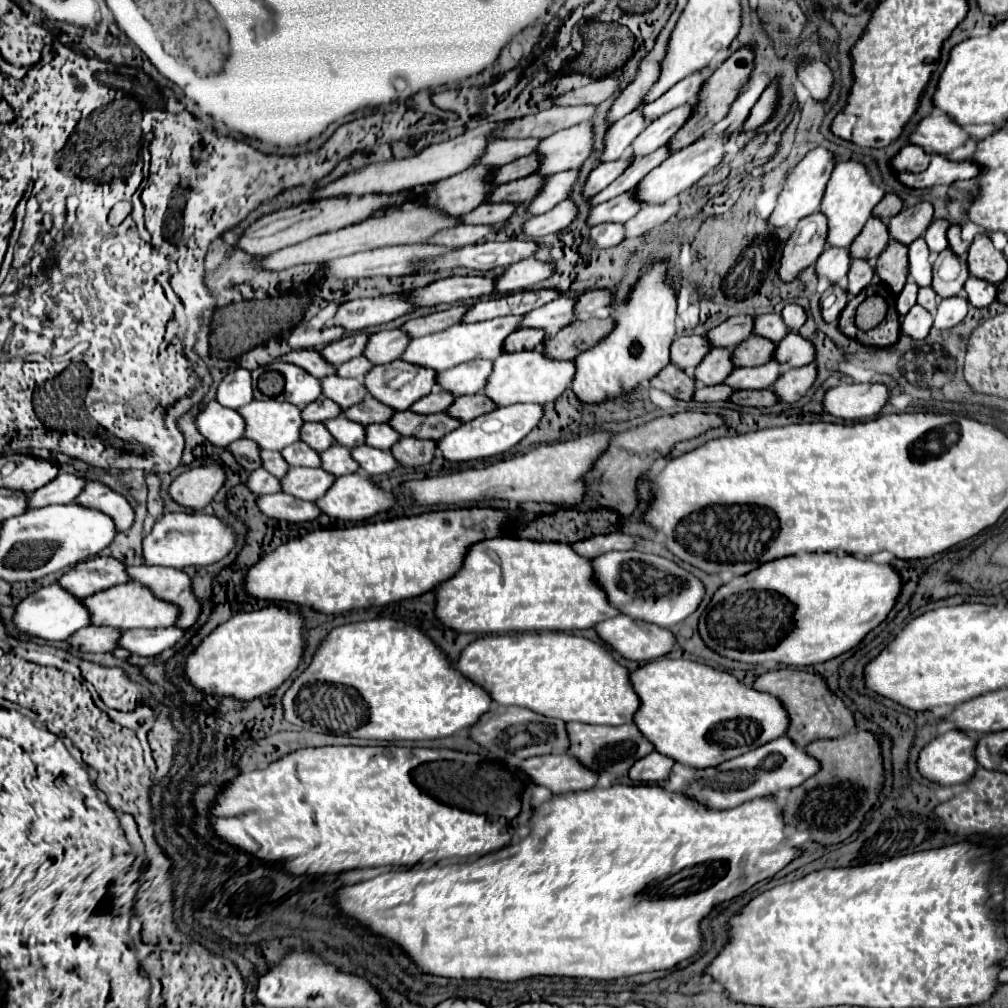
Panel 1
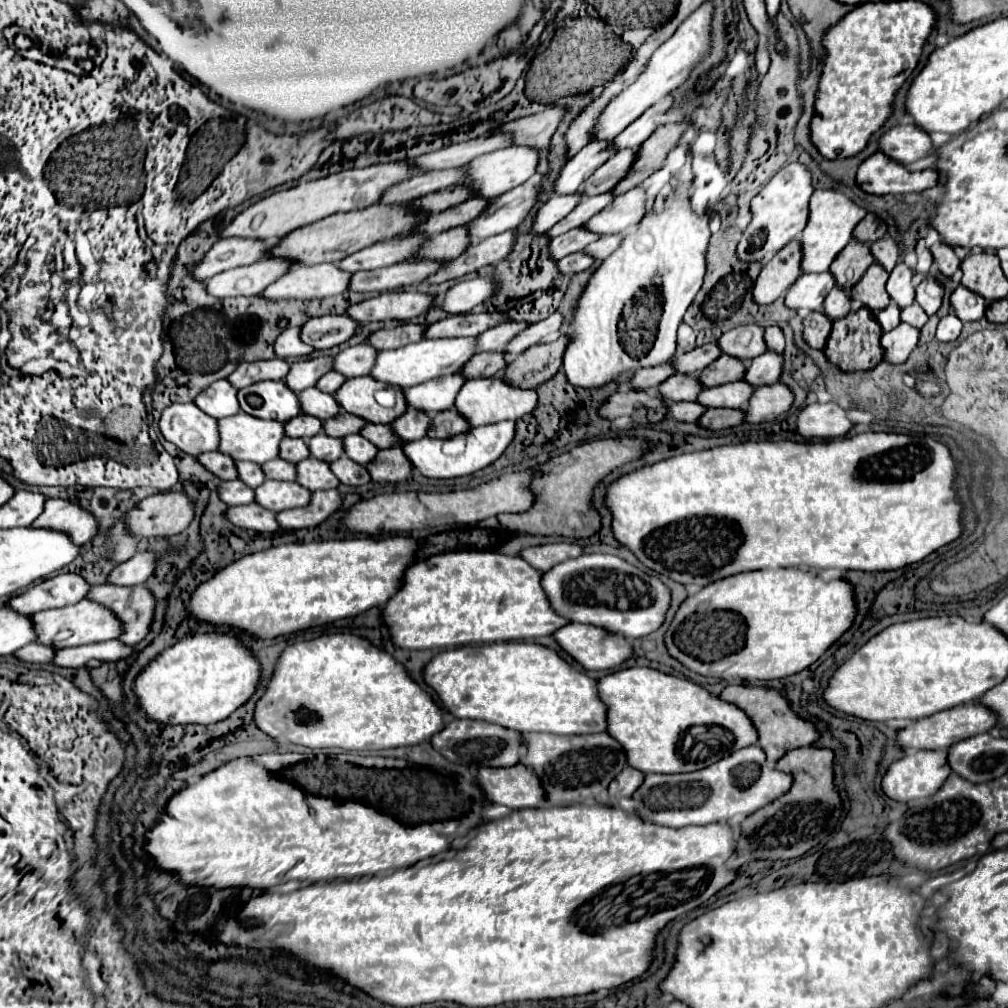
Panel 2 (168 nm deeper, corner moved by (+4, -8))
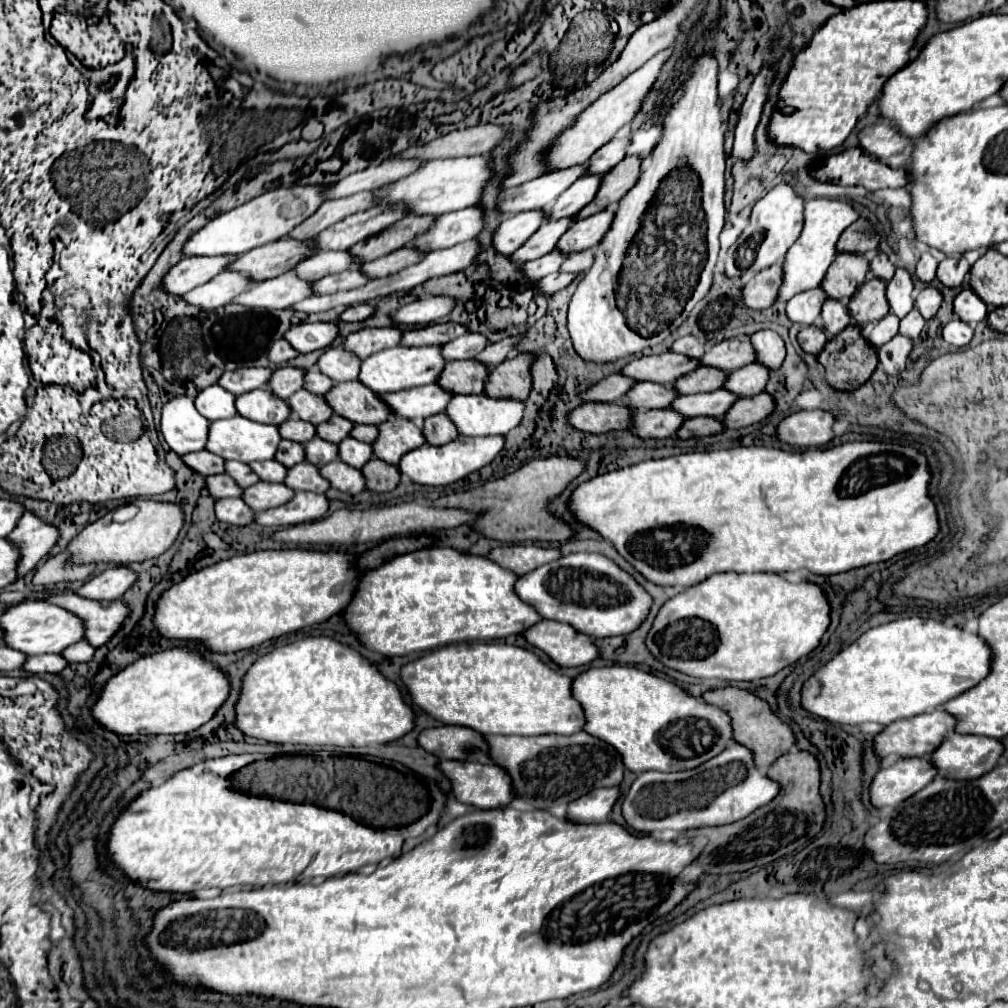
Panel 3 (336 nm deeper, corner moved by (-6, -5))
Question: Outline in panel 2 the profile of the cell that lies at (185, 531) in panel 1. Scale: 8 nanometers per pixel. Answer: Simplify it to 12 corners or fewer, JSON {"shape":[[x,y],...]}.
{"shape":[[152,552],[134,554],[106,578],[114,586],[144,584],[154,572]]}

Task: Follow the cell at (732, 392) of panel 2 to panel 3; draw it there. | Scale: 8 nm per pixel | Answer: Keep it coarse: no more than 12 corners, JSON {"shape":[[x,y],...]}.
{"shape":[[726,393],[680,395],[670,407],[684,417],[724,417],[740,397]]}

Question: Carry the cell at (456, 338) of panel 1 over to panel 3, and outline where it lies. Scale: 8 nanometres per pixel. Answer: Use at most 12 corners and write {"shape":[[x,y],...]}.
{"shape":[[440,345],[390,347],[362,361],[376,393],[436,383]]}

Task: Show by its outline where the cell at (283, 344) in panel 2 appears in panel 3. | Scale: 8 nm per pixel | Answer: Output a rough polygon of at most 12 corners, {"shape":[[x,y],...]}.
{"shape":[[282,337],[268,357],[274,365],[282,365],[300,353]]}

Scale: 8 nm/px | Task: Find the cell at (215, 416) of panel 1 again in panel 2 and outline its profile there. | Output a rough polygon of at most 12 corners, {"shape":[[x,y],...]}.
{"shape":[[192,402],[162,410],[160,434],[198,456],[218,444],[216,420]]}

